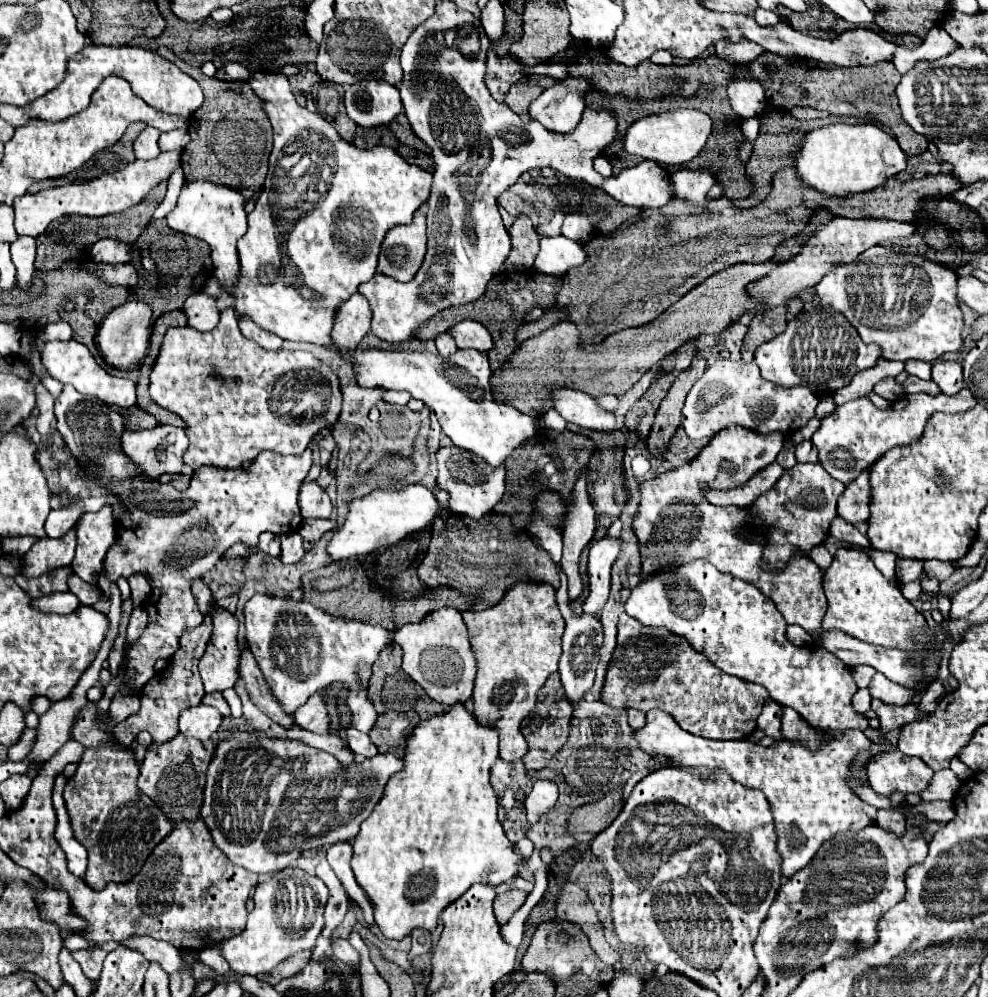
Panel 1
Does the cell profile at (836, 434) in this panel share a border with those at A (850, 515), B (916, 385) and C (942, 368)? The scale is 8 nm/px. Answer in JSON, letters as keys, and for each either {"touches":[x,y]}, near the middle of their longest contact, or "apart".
{"A":{"touches":[857,476]},"B":{"touches":[922,392]},"C":{"touches":[951,394]}}

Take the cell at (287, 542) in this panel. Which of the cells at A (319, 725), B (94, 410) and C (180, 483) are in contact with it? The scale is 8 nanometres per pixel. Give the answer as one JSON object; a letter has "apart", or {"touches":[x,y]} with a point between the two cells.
{"A":"apart","B":{"touches":[288,533]},"C":"apart"}

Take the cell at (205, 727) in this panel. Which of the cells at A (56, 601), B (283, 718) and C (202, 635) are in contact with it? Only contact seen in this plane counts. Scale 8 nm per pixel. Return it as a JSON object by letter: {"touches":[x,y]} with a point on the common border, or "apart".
{"A":"apart","B":"apart","C":{"touches":[182,711]}}

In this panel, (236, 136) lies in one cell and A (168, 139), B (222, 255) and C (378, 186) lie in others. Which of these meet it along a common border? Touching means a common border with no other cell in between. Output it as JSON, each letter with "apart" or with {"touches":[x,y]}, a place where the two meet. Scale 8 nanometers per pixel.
{"A":{"touches":[188,141]},"B":{"touches":[223,185]},"C":{"touches":[271,130]}}

